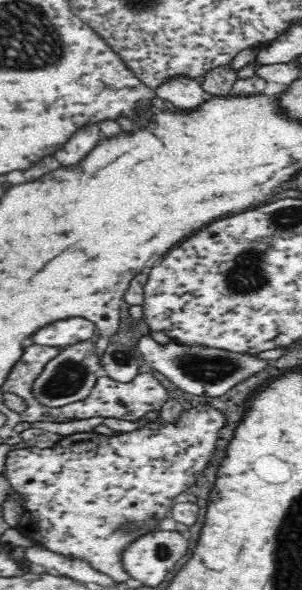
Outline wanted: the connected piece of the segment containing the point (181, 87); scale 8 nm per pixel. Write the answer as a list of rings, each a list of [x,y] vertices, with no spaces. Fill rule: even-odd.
[[[177,74],[154,89],[162,99],[172,101],[178,109],[196,109],[206,97],[209,97],[198,79]]]

